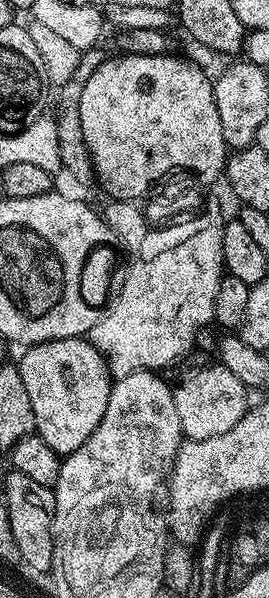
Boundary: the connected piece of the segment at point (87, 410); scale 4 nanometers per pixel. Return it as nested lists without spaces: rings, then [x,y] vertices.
[[[86,337],[49,340],[26,347],[20,354],[17,365],[25,392],[29,392],[29,404],[33,404],[35,433],[61,456],[77,452],[93,436],[93,428],[101,424],[105,404],[109,404],[113,379],[107,361]]]

